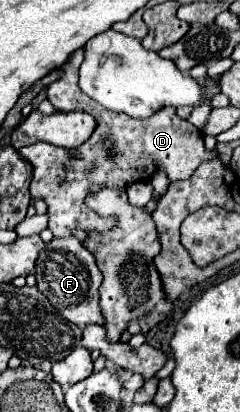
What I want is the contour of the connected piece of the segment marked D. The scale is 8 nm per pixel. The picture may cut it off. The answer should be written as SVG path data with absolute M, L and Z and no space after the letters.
M78 49L70 61L64 65L64 75L56 83L48 87L48 101L56 107L56 111L84 111L94 115L96 129L90 139L76 149L54 147L46 141L36 141L18 149L18 153L28 159L34 167L34 177L30 183L32 199L42 199L48 205L48 229L54 237L66 239L74 235L74 229L82 231L110 231L116 227L116 217L100 217L86 213L86 205L82 201L84 195L90 193L90 187L100 183L108 187L126 187L140 179L154 175L156 171L166 171L170 181L190 179L192 173L204 161L218 159L218 149L206 149L202 133L190 123L176 117L176 111L164 109L152 119L128 119L124 113L108 111L100 107L96 101L88 99L78 87L78 69L84 59L84 49Z

